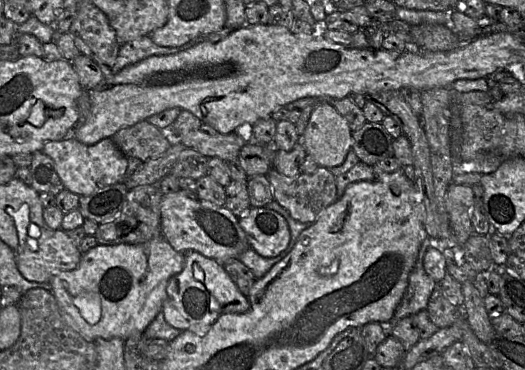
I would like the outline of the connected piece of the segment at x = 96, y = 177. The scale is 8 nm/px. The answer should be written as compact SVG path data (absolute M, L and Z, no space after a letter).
M70 136L46 142L42 151L53 161L64 187L78 196L91 195L126 178L127 156L116 146L112 138L104 138L93 145L86 145Z

